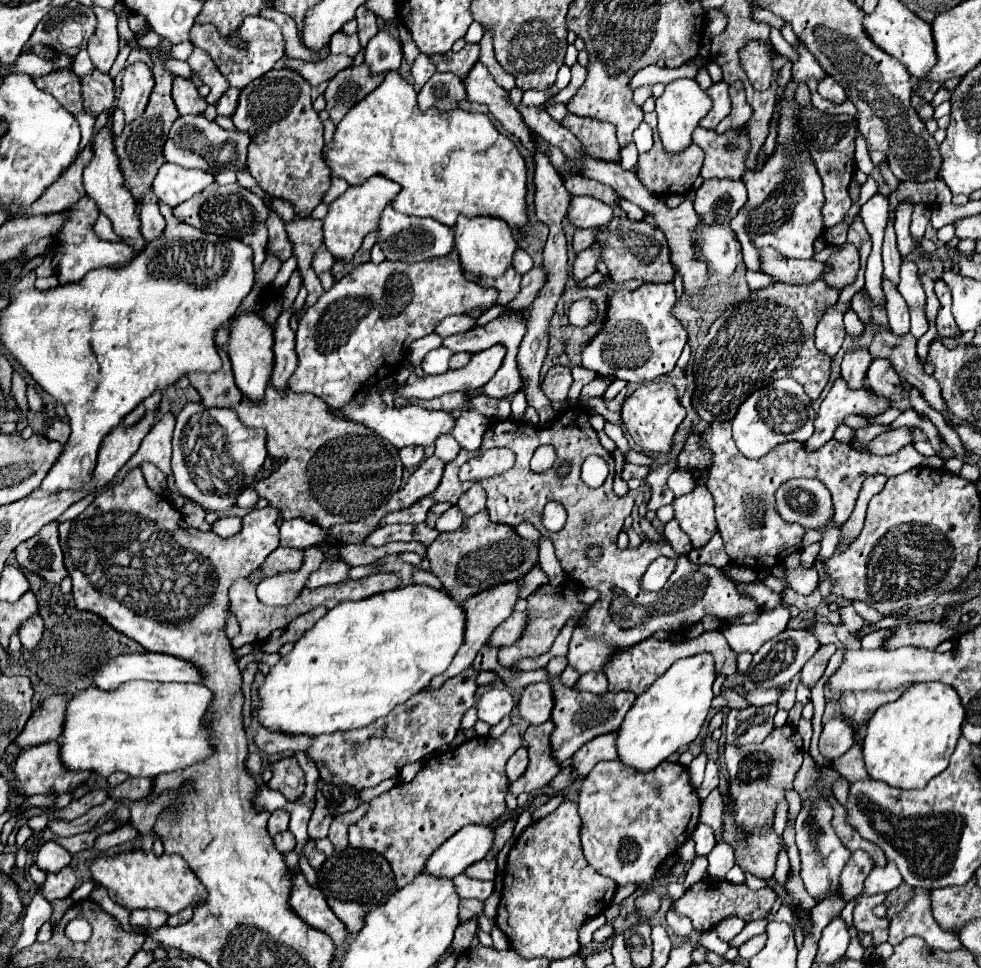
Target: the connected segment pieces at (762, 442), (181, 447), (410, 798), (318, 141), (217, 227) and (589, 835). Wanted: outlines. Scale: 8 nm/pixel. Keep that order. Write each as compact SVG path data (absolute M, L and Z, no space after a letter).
M780 379L754 391L750 395L750 401L744 401L740 405L736 417L732 419L734 441L746 457L760 459L780 443L808 441L810 435L814 433L814 419L816 413L812 409L812 401L804 393L802 385L798 385L794 379Z
M188 403L178 413L172 447L172 471L178 491L204 511L214 513L226 513L236 505L238 495L256 483L256 473L268 455L264 429L244 427L232 409L208 409L202 403Z
M510 725L508 731L498 739L468 739L460 747L452 747L446 753L428 759L428 763L424 763L424 767L416 773L416 777L410 783L398 783L390 791L370 801L366 817L350 827L350 847L368 849L384 855L396 875L398 887L408 885L424 869L424 863L428 861L432 851L436 851L444 843L444 839L450 839L456 831L470 823L492 825L506 811L504 797L508 791L508 779L504 773L504 765L518 747L522 747L522 737L518 733L518 727Z
M274 67L240 91L240 103L232 121L236 129L252 135L248 171L258 185L274 197L288 199L300 217L308 217L322 203L332 179L322 157L324 125L312 107L310 83L290 67Z
M212 183L212 185L206 187L206 191L200 191L192 199L180 203L174 209L174 215L180 221L184 221L192 227L198 227L206 233L226 237L226 231L228 231L228 237L244 241L246 245L250 245L254 249L254 271L258 271L260 265L264 263L264 257L266 257L266 245L268 245L266 219L268 219L268 211L270 211L268 205L258 195L250 193L248 189L240 187L238 183L234 183L234 185Z
M600 761L582 781L578 805L582 817L580 837L584 857L600 875L614 879L618 887L628 883L652 883L660 865L690 839L700 817L700 799L690 783L688 769L670 761L664 761L646 773L640 773L620 761Z

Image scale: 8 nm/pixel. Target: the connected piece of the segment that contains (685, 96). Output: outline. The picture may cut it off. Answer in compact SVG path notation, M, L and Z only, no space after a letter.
M676 79L666 85L664 93L656 99L656 113L658 113L658 133L662 145L668 153L678 155L680 151L688 149L692 143L692 131L698 127L700 119L712 109L712 99L694 79Z

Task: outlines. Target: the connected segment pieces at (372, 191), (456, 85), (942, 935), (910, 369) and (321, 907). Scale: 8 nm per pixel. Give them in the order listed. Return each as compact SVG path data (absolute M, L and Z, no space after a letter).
M374 175L360 185L348 187L348 191L342 197L338 197L334 203L330 203L328 215L324 219L324 245L326 245L326 249L336 259L350 261L354 257L354 253L360 249L362 239L370 231L378 229L380 211L384 211L384 207L388 207L398 193L400 193L400 185L390 181L384 175Z
M434 73L418 93L418 107L452 111L452 109L458 109L464 99L466 99L466 89L458 75Z
M928 893L914 895L906 905L906 909L890 921L890 935L888 935L890 945L896 945L910 935L922 937L928 943L928 947L940 949L940 951L956 951L962 947L956 935L942 931L934 921Z
M878 325L872 343L870 343L870 353L872 357L886 357L896 373L900 375L902 381L908 385L916 387L922 397L930 403L932 409L936 411L946 411L946 405L940 397L940 387L938 381L932 375L926 375L922 365L918 365L918 355L916 355L916 339L908 335L892 335L888 327Z
M302 873L294 875L292 879L294 887L292 887L292 897L290 897L290 905L292 909L314 929L320 929L324 933L328 933L334 941L336 947L342 947L346 943L348 931L344 927L344 923L330 911L330 907L326 905L324 895L320 893L320 889L312 887L306 877Z

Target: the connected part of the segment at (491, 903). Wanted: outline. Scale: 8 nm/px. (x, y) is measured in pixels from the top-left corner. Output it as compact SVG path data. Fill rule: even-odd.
M494 891L486 901L484 901L484 915L494 923L496 921L496 907L500 905L500 897L498 897L498 893Z

